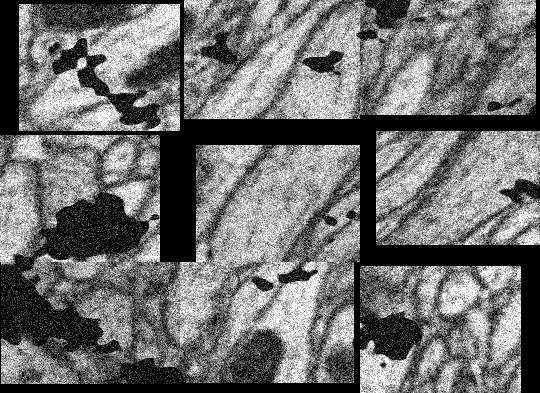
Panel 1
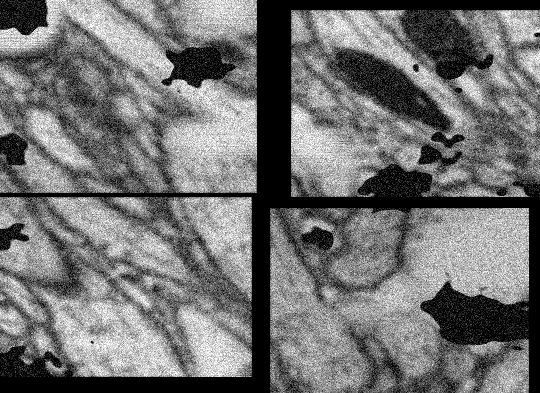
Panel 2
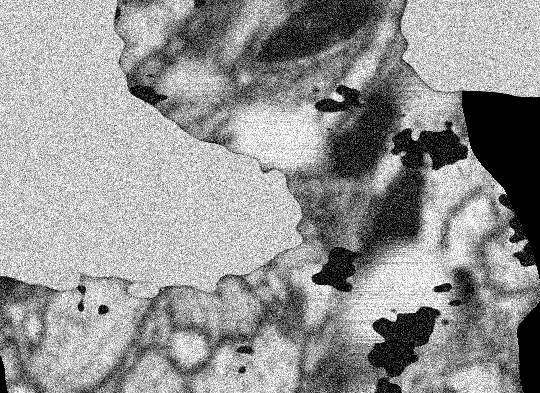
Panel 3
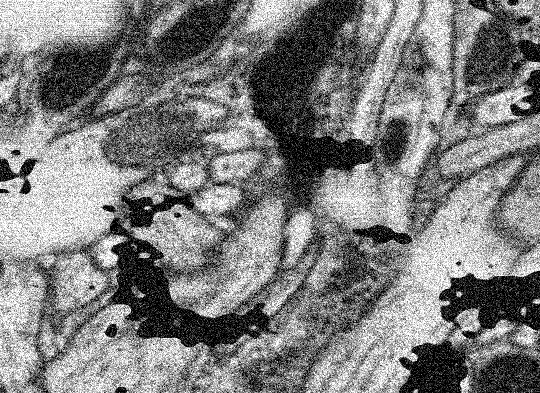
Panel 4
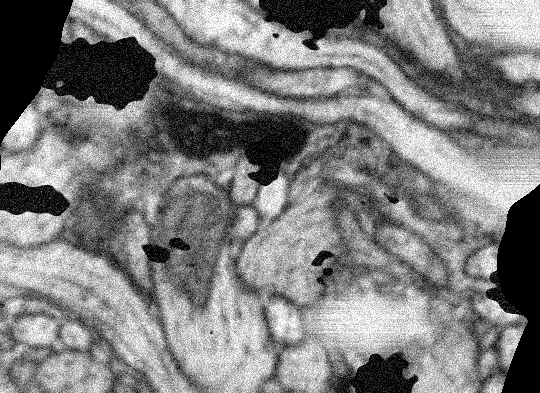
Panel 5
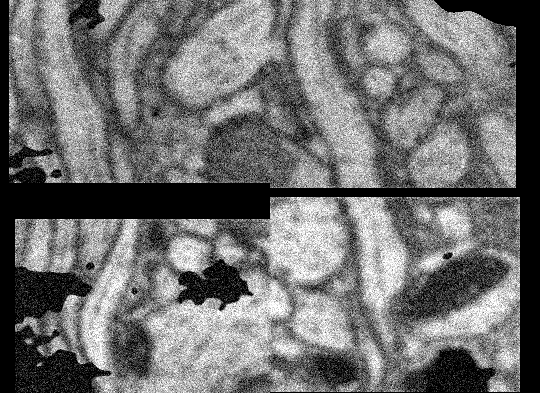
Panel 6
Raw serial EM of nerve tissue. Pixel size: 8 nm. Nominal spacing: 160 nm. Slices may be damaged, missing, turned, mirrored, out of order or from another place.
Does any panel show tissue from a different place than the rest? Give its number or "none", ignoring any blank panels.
none

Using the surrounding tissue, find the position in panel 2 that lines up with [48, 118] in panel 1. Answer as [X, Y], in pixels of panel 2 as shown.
[508, 165]

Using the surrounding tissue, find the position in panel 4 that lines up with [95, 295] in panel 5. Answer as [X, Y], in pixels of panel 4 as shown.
[101, 46]

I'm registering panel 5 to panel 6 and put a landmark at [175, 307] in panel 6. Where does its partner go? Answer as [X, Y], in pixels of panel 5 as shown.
[315, 184]

